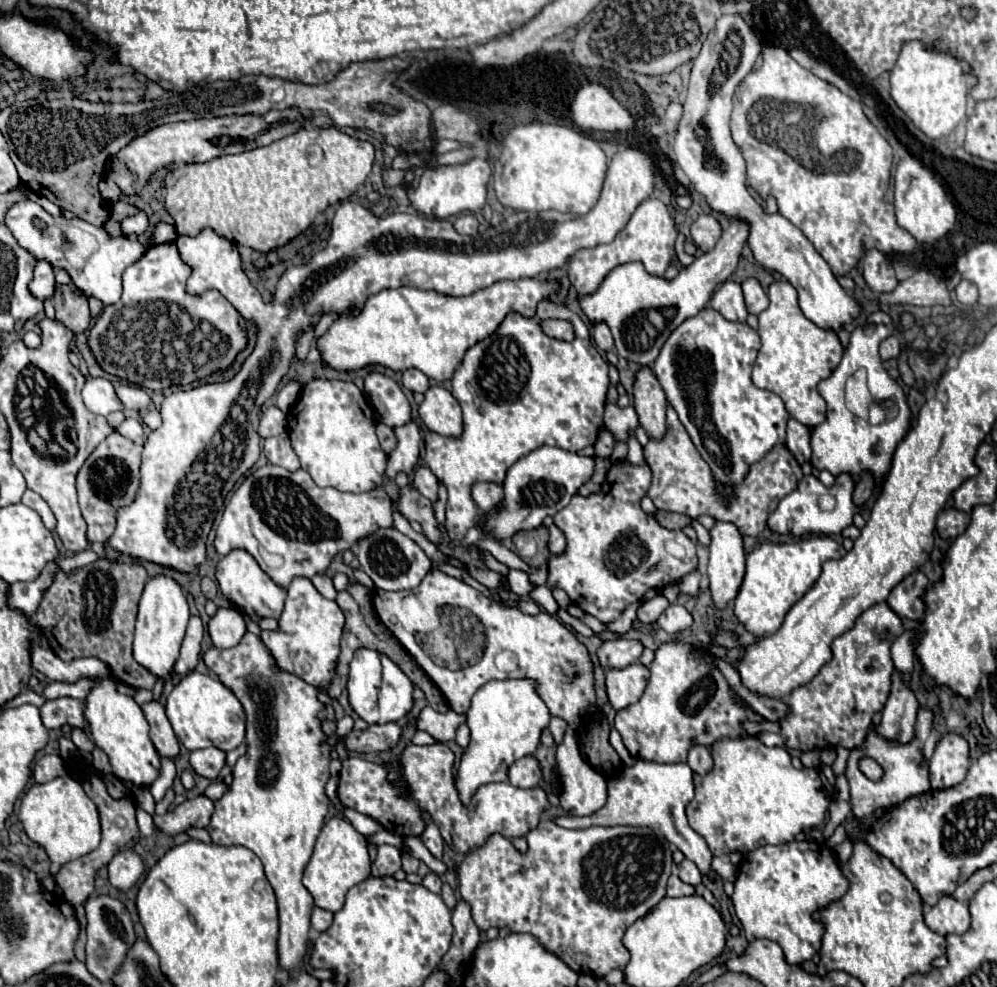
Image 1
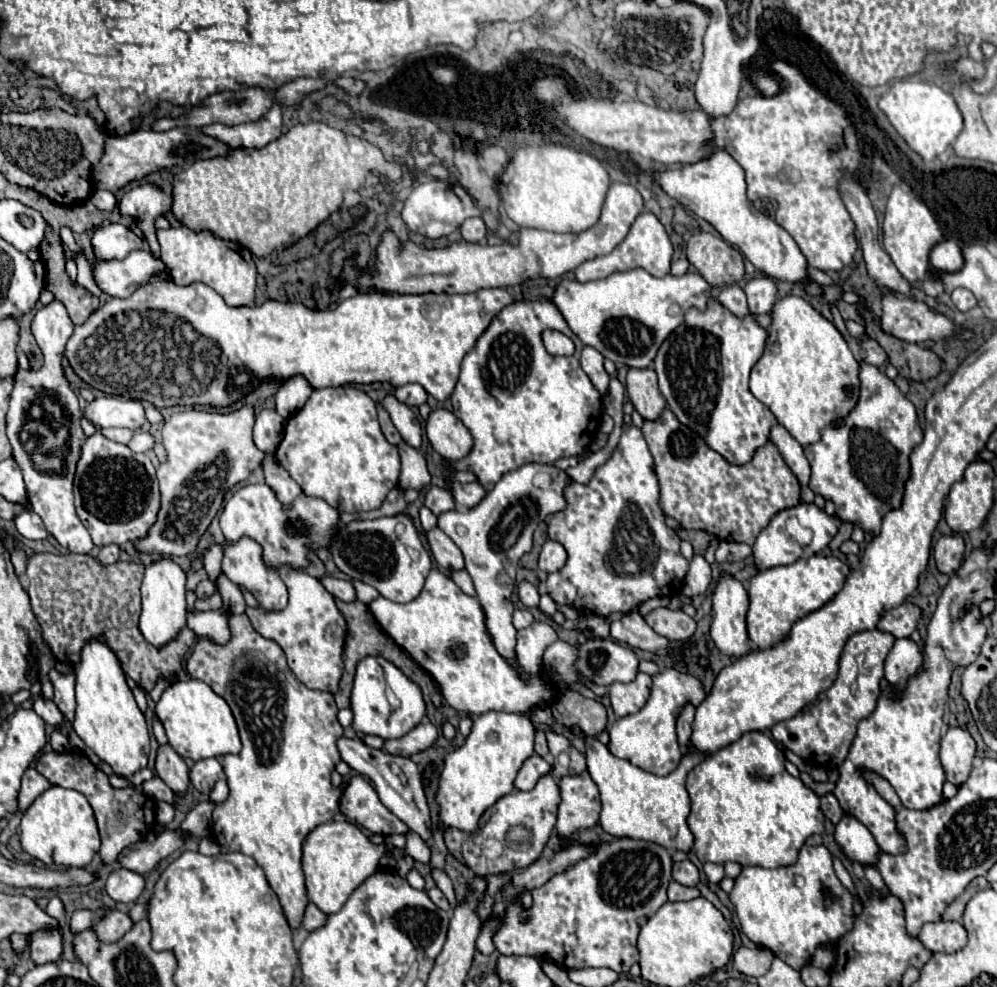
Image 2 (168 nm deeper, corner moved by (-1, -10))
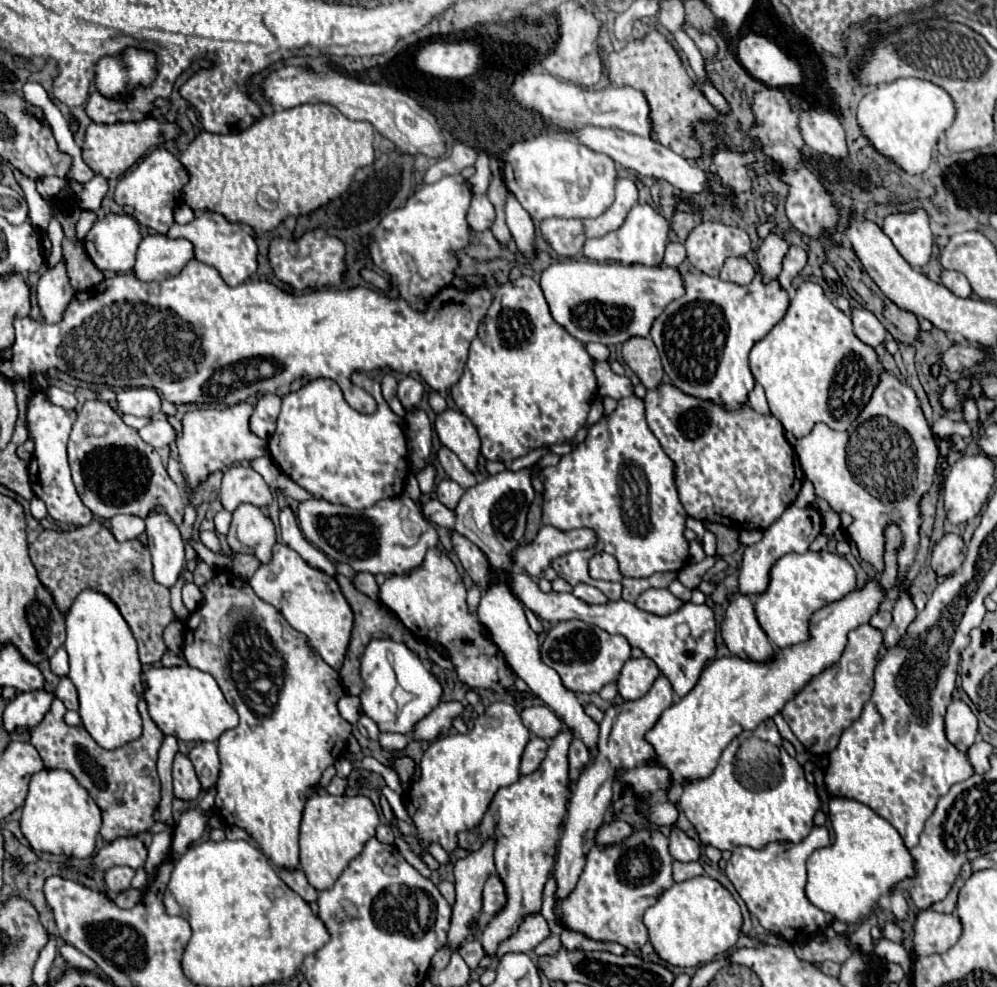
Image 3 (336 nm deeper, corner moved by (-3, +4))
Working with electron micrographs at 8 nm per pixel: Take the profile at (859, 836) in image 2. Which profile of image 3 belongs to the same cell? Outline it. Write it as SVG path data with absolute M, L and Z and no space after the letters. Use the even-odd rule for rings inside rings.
M832 798L830 822L834 842L826 848L818 848L806 862L806 898L822 912L832 914L838 922L862 924L884 894L892 892L898 882L914 878L914 860L898 830L862 802Z

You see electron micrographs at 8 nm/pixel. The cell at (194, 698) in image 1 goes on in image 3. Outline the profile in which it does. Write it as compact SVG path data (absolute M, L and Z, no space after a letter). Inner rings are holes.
M188 664L172 668L150 666L144 672L144 700L156 726L184 742L216 742L224 730L238 726L238 714L226 702L214 676Z

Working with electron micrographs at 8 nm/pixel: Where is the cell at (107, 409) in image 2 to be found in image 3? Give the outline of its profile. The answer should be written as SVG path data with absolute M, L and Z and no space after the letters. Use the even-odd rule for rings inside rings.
M122 388L116 390L118 408L122 414L154 416L160 412L160 394L154 388Z

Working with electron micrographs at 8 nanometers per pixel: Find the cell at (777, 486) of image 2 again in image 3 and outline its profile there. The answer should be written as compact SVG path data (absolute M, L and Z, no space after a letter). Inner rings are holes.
M660 384L658 388L648 390L644 404L650 430L676 464L676 484L688 516L702 522L718 522L734 530L766 530L796 500L804 474L778 418L760 414L748 404L728 410L722 404L684 394L672 384Z

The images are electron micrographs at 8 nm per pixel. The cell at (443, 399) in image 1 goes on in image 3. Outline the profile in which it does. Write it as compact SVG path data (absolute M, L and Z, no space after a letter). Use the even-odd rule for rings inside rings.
M446 410L436 418L436 434L444 446L448 446L468 468L468 472L478 474L480 438L476 428L458 410Z

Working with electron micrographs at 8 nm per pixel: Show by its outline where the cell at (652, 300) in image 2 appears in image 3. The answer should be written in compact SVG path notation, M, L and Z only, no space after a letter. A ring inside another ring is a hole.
M566 260L550 264L540 276L540 288L550 306L550 314L556 324L560 324L570 336L586 342L600 342L606 346L622 344L630 336L648 336L656 314L664 310L664 306L684 294L684 286L680 282L680 272L676 268L658 268L658 266L642 266L642 264L616 264L616 262L590 262L590 260Z

